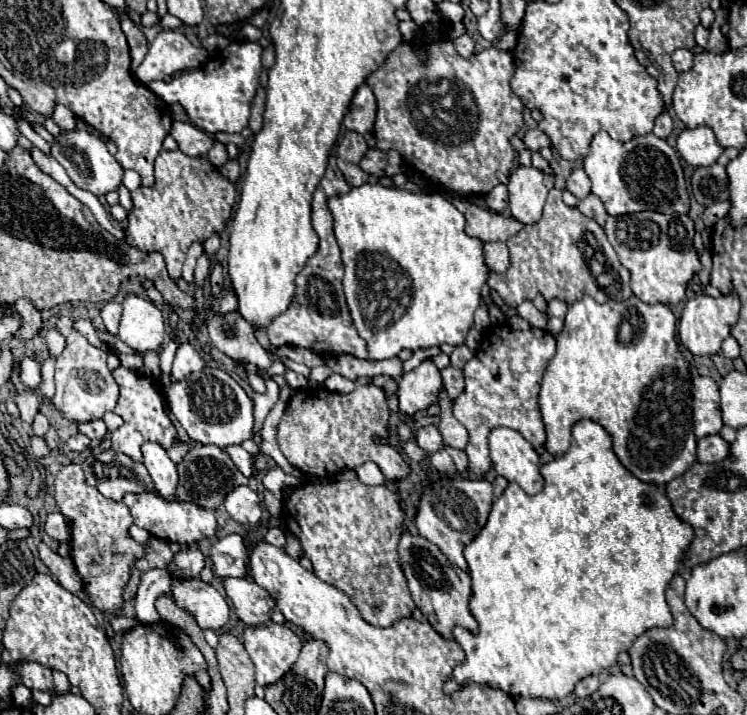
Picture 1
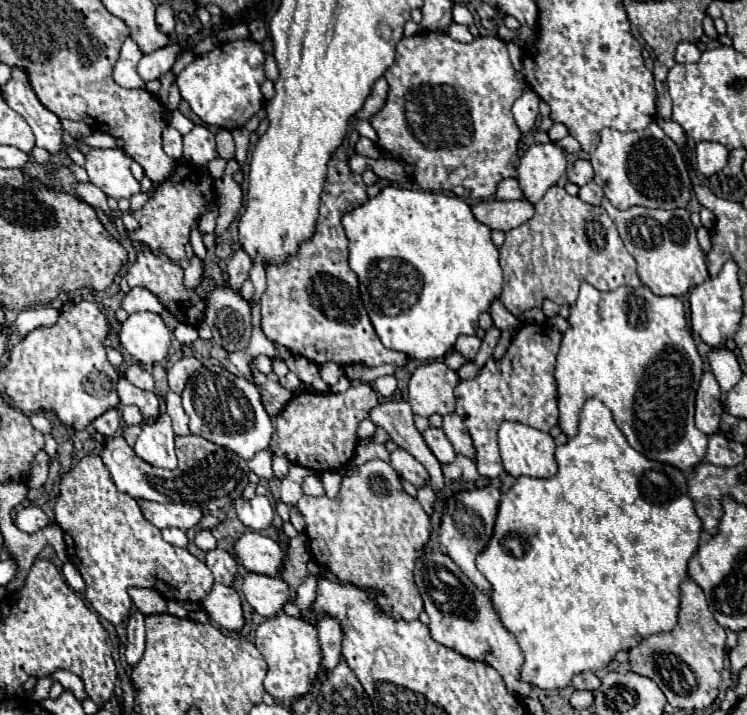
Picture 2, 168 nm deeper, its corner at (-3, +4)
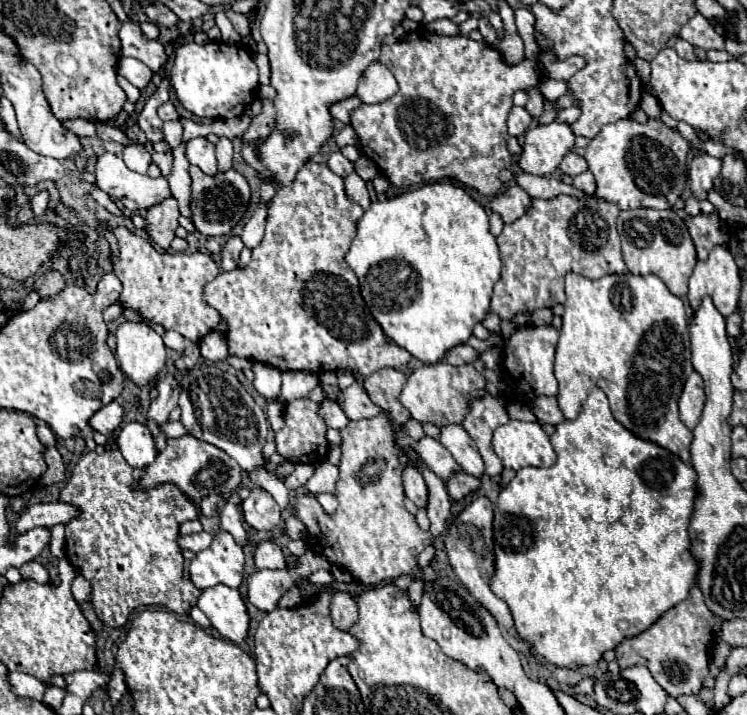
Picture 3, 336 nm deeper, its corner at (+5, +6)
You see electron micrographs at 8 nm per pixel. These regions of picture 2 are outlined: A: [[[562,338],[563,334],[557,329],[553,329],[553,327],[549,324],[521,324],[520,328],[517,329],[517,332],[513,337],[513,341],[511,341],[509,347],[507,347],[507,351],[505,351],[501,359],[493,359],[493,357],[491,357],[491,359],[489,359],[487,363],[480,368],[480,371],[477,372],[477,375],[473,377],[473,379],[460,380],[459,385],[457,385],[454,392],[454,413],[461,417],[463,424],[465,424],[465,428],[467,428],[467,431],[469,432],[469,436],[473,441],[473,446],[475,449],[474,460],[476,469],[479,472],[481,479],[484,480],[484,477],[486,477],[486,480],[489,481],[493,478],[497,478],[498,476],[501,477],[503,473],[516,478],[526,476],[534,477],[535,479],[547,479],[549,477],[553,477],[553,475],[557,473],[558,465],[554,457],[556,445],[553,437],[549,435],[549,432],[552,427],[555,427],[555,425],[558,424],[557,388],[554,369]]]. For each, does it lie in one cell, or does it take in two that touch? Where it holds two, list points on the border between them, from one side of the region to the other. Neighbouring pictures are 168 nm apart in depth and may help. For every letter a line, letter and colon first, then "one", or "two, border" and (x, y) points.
A: two, border (548, 433), (527, 423), (505, 420), (496, 432), (497, 448), (504, 472)

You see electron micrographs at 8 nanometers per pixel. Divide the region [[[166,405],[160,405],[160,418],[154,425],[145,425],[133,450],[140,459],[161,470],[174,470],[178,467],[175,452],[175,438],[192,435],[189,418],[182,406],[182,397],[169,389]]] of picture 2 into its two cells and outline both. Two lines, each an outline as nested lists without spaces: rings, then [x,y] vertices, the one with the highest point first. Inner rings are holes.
[[[169,389],[165,400],[168,415],[172,422],[172,429],[176,437],[188,437],[189,435],[192,435],[188,426],[189,418],[187,418],[187,414],[185,414],[185,410],[183,410],[182,397],[180,394]]]
[[[160,405],[160,418],[154,425],[145,425],[133,450],[140,459],[161,470],[174,470],[178,467],[175,452],[176,435],[166,405]]]

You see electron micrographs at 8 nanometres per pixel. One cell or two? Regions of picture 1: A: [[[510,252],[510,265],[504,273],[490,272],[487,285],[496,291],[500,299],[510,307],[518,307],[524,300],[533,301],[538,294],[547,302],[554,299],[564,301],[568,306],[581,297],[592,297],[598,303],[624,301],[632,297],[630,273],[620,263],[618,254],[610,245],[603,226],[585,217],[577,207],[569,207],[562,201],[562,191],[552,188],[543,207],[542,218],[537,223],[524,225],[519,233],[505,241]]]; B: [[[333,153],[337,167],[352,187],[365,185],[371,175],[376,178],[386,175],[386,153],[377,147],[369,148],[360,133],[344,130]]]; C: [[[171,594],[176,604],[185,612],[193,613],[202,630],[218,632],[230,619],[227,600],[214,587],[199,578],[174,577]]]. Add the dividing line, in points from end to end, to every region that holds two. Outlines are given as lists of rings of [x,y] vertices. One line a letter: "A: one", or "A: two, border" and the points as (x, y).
A: one
B: two, border (369, 148), (359, 161), (359, 166), (369, 175)
C: one

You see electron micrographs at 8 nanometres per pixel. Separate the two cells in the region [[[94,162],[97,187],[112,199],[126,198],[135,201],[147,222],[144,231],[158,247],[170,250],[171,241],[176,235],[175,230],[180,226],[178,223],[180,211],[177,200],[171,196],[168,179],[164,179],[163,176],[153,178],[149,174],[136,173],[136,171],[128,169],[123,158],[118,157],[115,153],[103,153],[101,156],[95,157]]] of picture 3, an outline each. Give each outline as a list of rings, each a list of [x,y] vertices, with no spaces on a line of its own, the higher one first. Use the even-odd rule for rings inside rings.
[[[103,153],[94,159],[96,185],[112,199],[132,199],[140,213],[171,198],[168,179],[150,177],[127,168],[123,158],[115,153]]]
[[[172,196],[164,199],[158,205],[150,207],[143,213],[147,224],[144,231],[150,239],[164,250],[170,250],[171,241],[175,238],[176,229],[179,227],[178,217],[180,216],[177,200]]]

